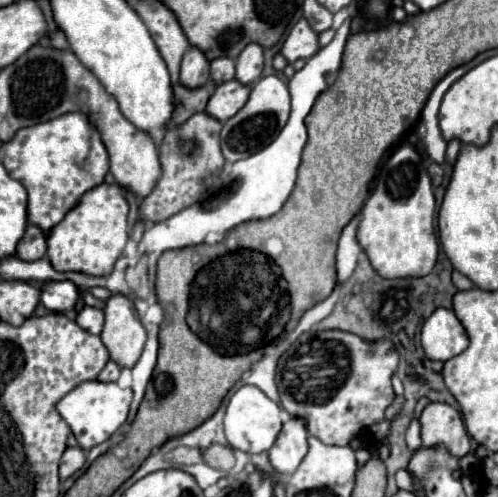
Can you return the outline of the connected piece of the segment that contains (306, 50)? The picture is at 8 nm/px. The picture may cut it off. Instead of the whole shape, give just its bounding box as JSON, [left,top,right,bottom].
[280,20,318,64]

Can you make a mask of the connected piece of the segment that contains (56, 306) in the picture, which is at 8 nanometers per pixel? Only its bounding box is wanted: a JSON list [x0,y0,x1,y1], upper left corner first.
[40,282,78,312]

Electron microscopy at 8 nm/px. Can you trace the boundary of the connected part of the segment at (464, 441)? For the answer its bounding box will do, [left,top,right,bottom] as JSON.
[420,402,470,458]

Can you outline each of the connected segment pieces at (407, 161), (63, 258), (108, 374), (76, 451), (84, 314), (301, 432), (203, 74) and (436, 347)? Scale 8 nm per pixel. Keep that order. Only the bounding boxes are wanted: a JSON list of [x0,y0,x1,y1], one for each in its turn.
[[358,144,438,278],[48,184,128,276],[98,360,122,382],[60,446,86,480],[76,306,104,334],[268,418,308,474],[180,46,210,88],[420,308,468,360]]

